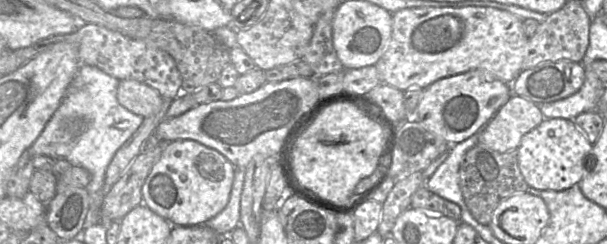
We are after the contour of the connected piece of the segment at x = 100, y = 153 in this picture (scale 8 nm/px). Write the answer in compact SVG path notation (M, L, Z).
M81 64L59 107L39 137L27 149L31 157L45 155L54 160L65 159L72 166L81 166L88 170L91 180L85 189L89 195L89 210L84 228L102 223L101 206L106 195L106 170L118 149L144 120L118 102L119 82L120 80L95 66Z

